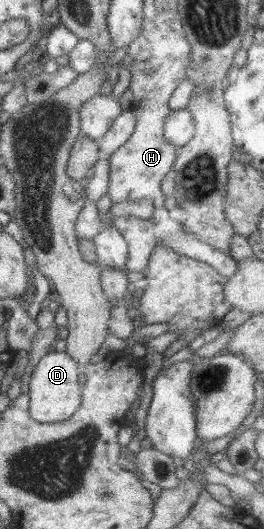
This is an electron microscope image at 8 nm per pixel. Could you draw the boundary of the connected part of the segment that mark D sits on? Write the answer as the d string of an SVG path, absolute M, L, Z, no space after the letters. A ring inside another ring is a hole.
M50 351L40 358L29 381L28 410L40 423L56 423L68 419L81 404L78 374L81 368L66 352Z

